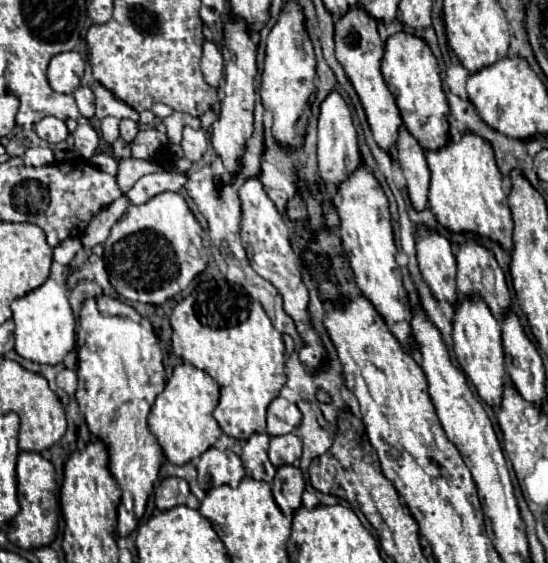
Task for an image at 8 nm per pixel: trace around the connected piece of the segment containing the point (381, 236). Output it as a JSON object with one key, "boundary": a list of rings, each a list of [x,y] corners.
{"boundary":[[[360,164],[340,186],[338,192],[342,196],[338,204],[338,216],[340,216],[340,236],[342,244],[346,246],[346,254],[350,258],[350,266],[354,270],[354,278],[358,282],[358,288],[374,308],[386,318],[386,324],[390,326],[390,332],[404,344],[408,350],[414,350],[410,346],[410,334],[406,334],[406,318],[410,318],[410,306],[406,306],[406,290],[402,284],[402,272],[400,266],[394,260],[396,244],[390,224],[390,212],[388,212],[388,198],[378,184],[376,176],[366,164]]]}

